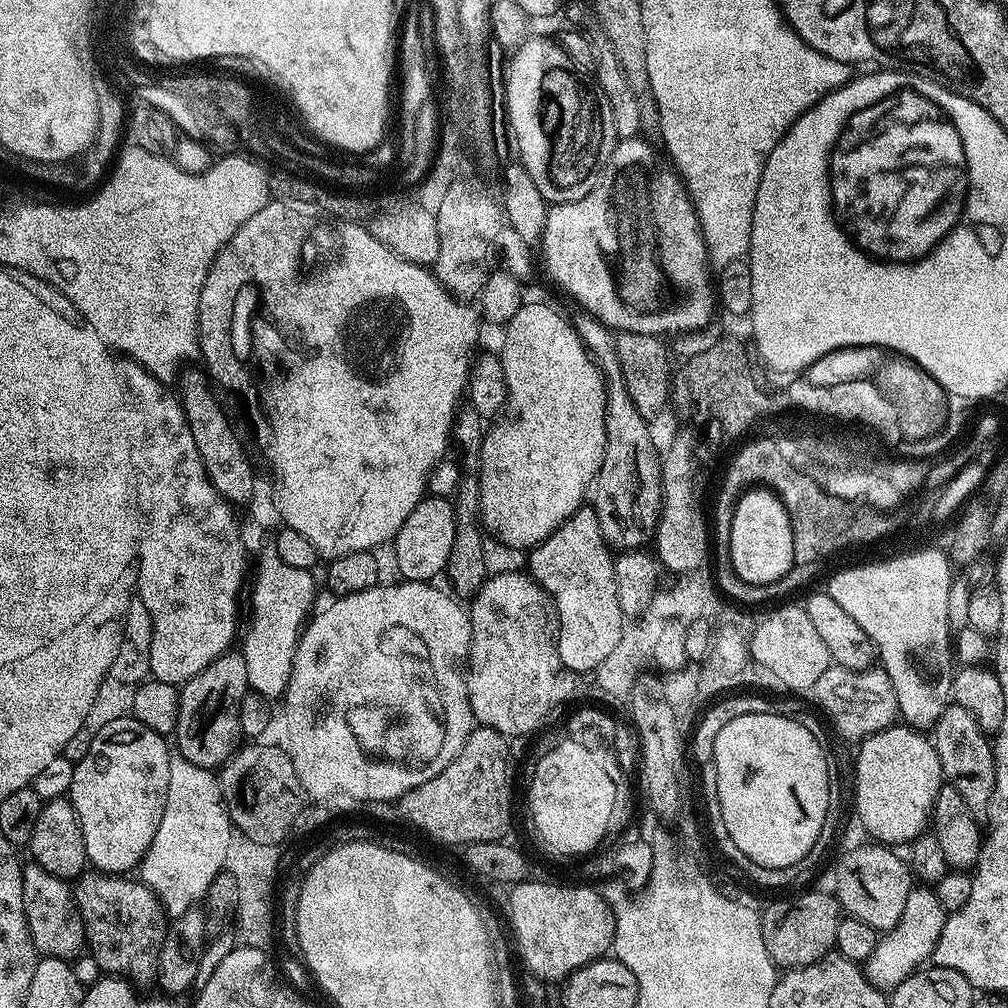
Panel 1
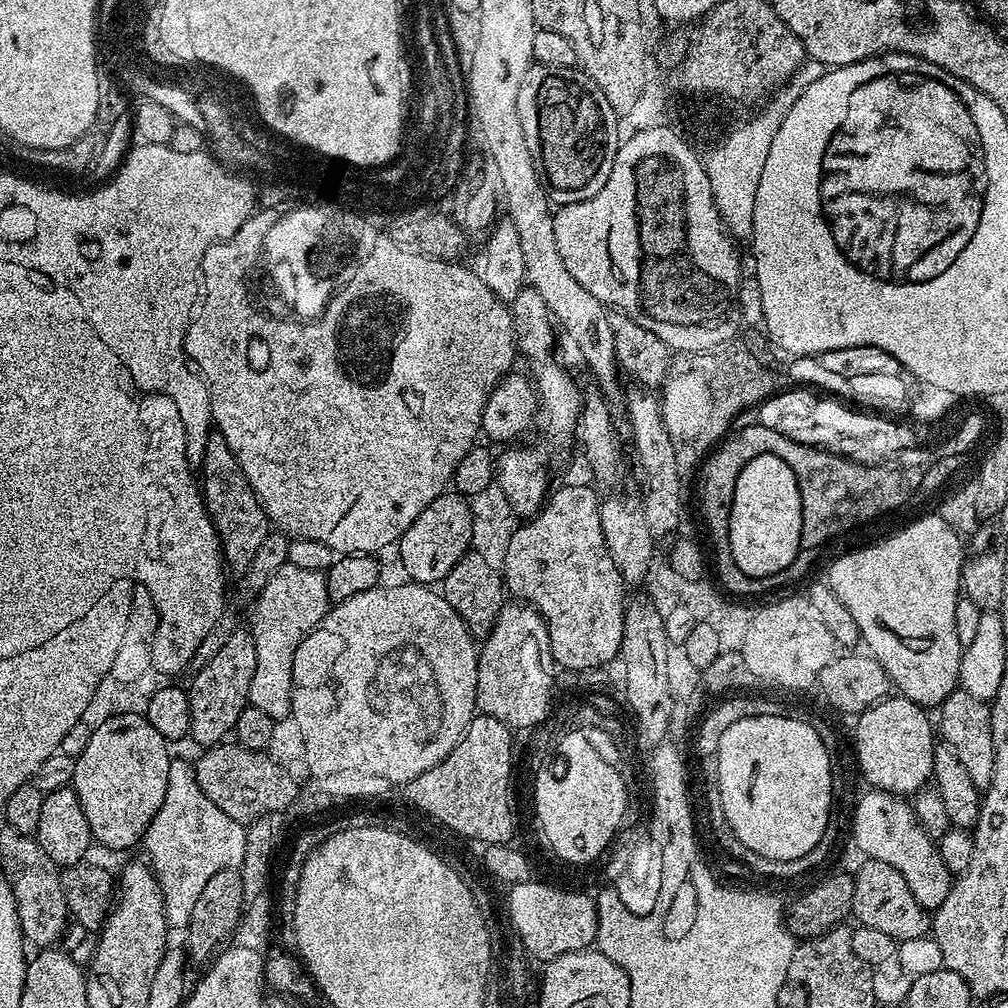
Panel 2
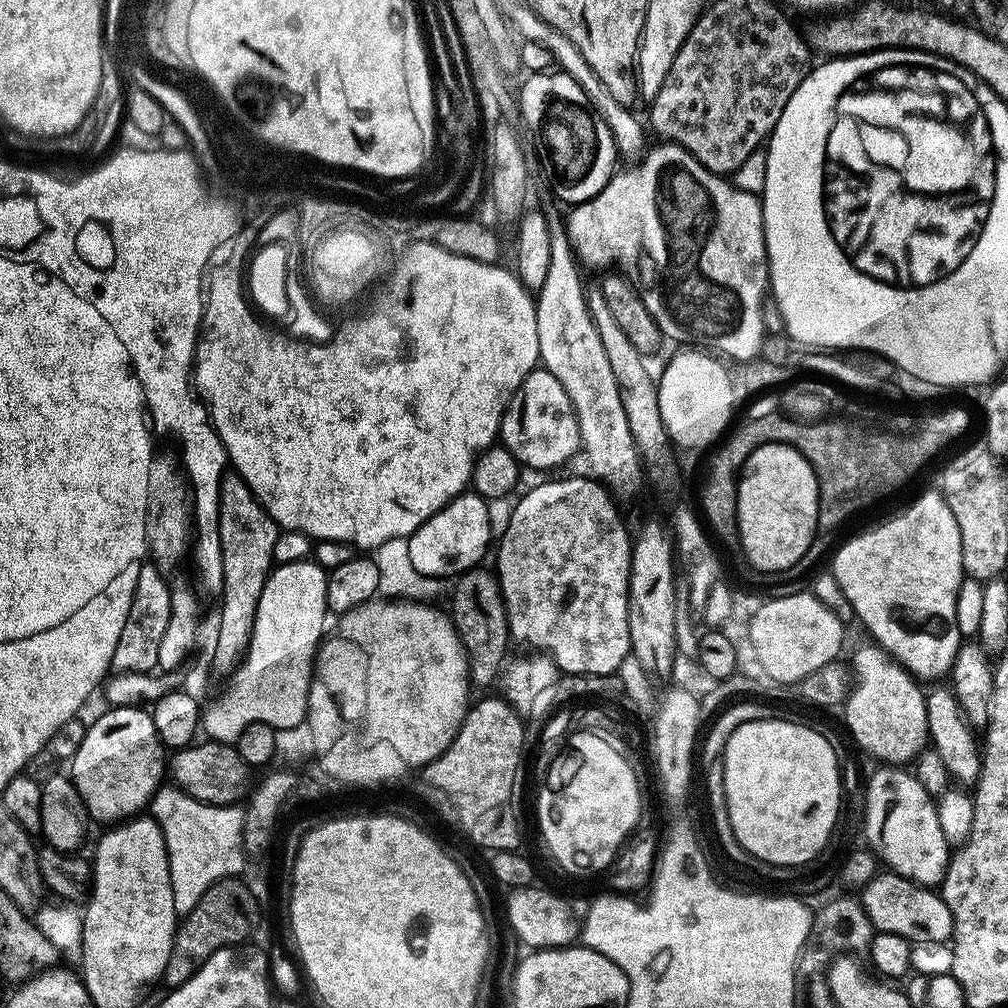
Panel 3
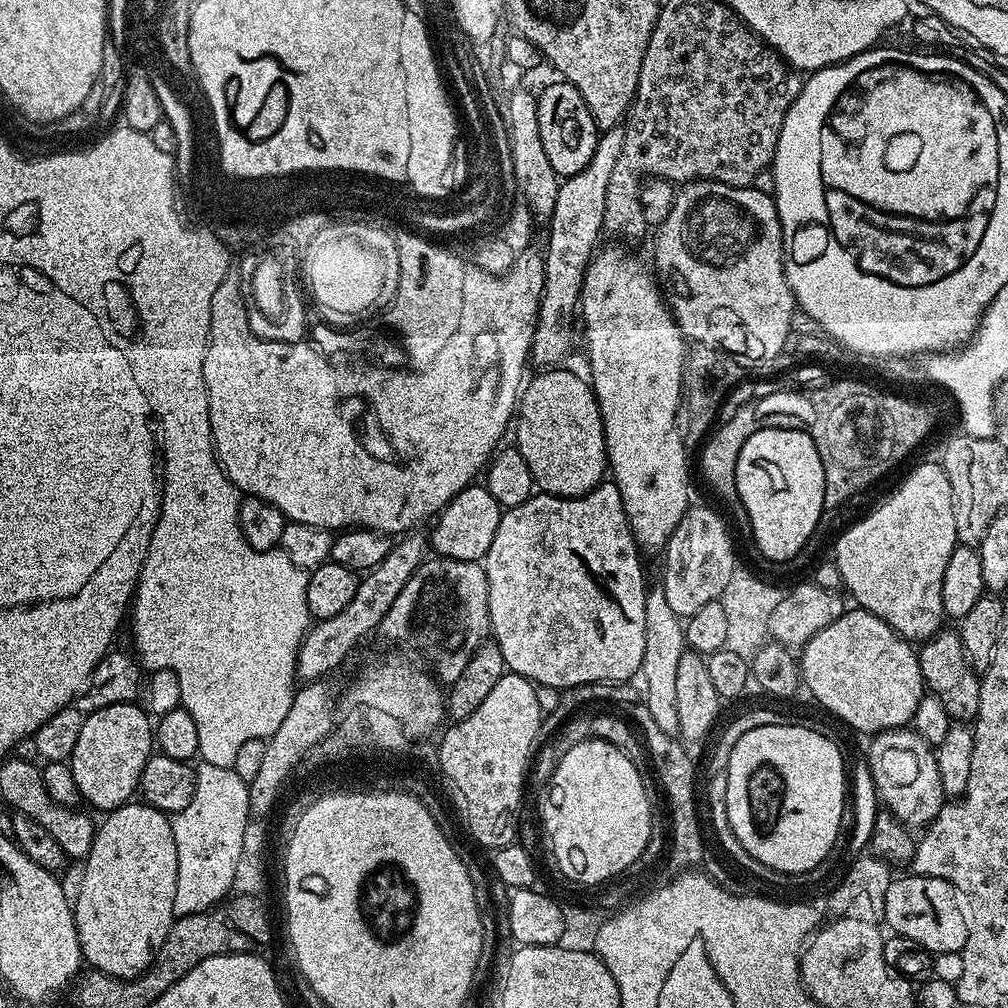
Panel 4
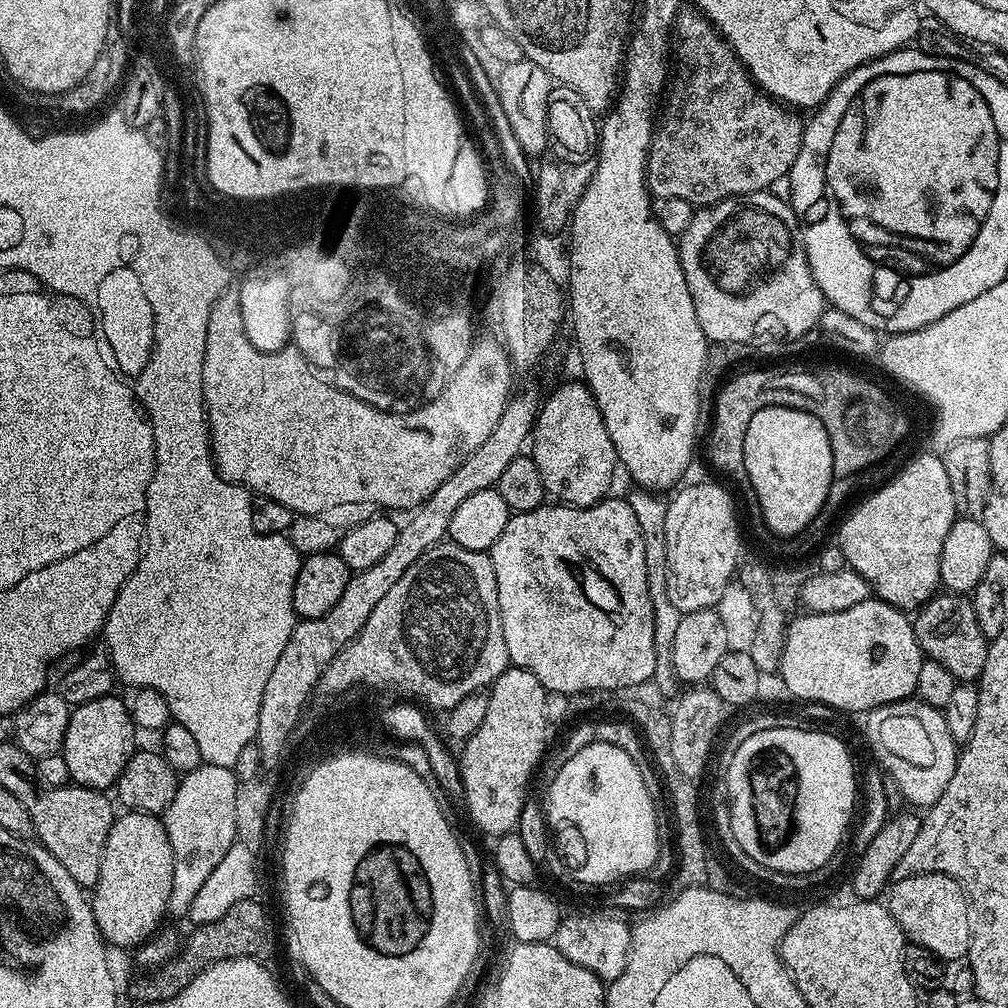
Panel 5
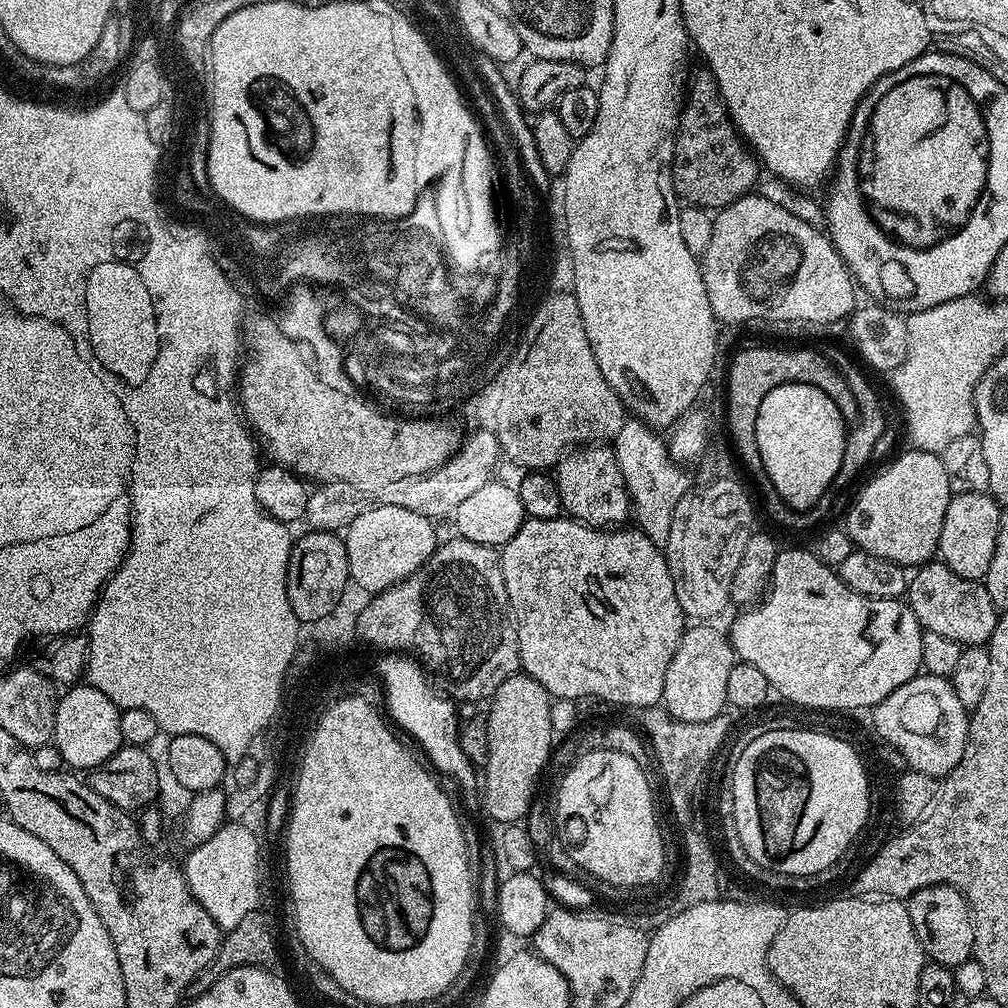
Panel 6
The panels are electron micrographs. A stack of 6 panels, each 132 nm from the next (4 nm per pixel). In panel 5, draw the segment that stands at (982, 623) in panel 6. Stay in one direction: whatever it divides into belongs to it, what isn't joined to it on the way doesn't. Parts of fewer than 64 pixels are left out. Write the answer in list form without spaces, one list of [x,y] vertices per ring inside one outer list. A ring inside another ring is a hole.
[[[945,591],[933,596],[915,613],[914,627],[920,651],[927,659],[942,662],[958,682],[979,681],[986,666],[990,641],[982,634],[974,606],[967,595]]]

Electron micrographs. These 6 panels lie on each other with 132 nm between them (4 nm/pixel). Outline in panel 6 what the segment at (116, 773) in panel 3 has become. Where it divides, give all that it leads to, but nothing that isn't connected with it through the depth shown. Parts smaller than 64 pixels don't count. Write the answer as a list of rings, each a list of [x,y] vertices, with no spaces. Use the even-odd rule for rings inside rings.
[[[87,682],[69,687],[65,692],[68,693],[65,696],[63,693],[56,702],[56,725],[52,735],[56,748],[69,769],[91,770],[102,766],[102,762],[110,759],[124,744],[120,725],[121,709],[116,708],[114,702],[102,694],[102,690]]]

